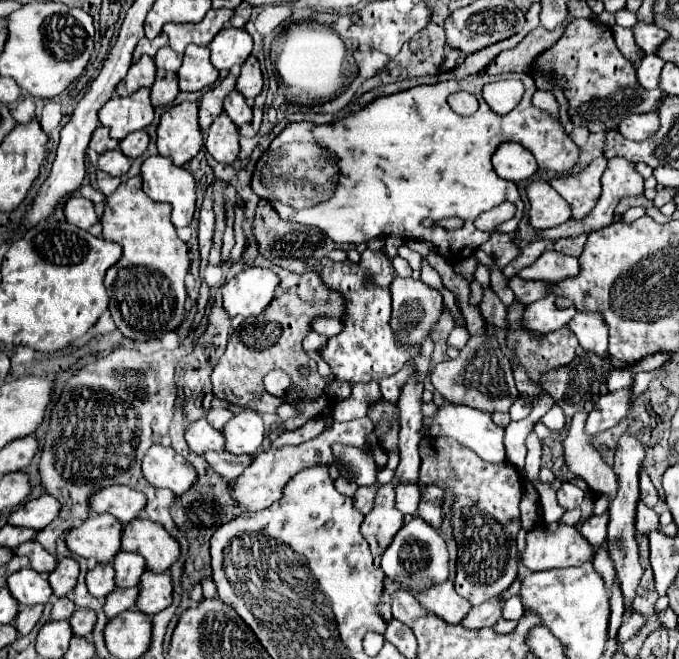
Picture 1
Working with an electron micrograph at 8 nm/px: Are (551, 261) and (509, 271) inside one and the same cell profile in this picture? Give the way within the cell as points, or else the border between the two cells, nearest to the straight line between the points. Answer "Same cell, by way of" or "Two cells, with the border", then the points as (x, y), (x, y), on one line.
Two cells, with the border (518, 276), (523, 269), (534, 265), (535, 261), (538, 261), (543, 256), (543, 253), (552, 250)

